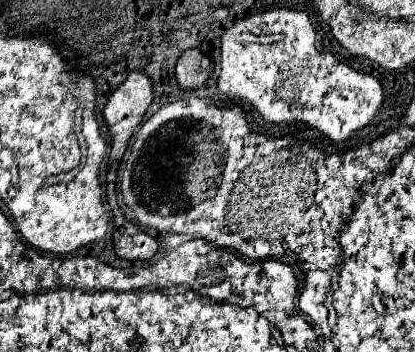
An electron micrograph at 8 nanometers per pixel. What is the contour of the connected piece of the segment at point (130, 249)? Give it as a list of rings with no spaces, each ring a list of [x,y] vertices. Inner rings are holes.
[[[110,171],[106,179],[106,196],[107,201],[112,209],[114,218],[114,233],[112,233],[112,241],[114,241],[114,251],[118,257],[122,259],[132,259],[132,261],[144,261],[156,255],[158,251],[158,243],[156,239],[152,239],[150,235],[146,235],[144,231],[140,231],[136,225],[128,223],[122,215],[122,211],[117,201],[117,193],[115,182],[117,173]]]

